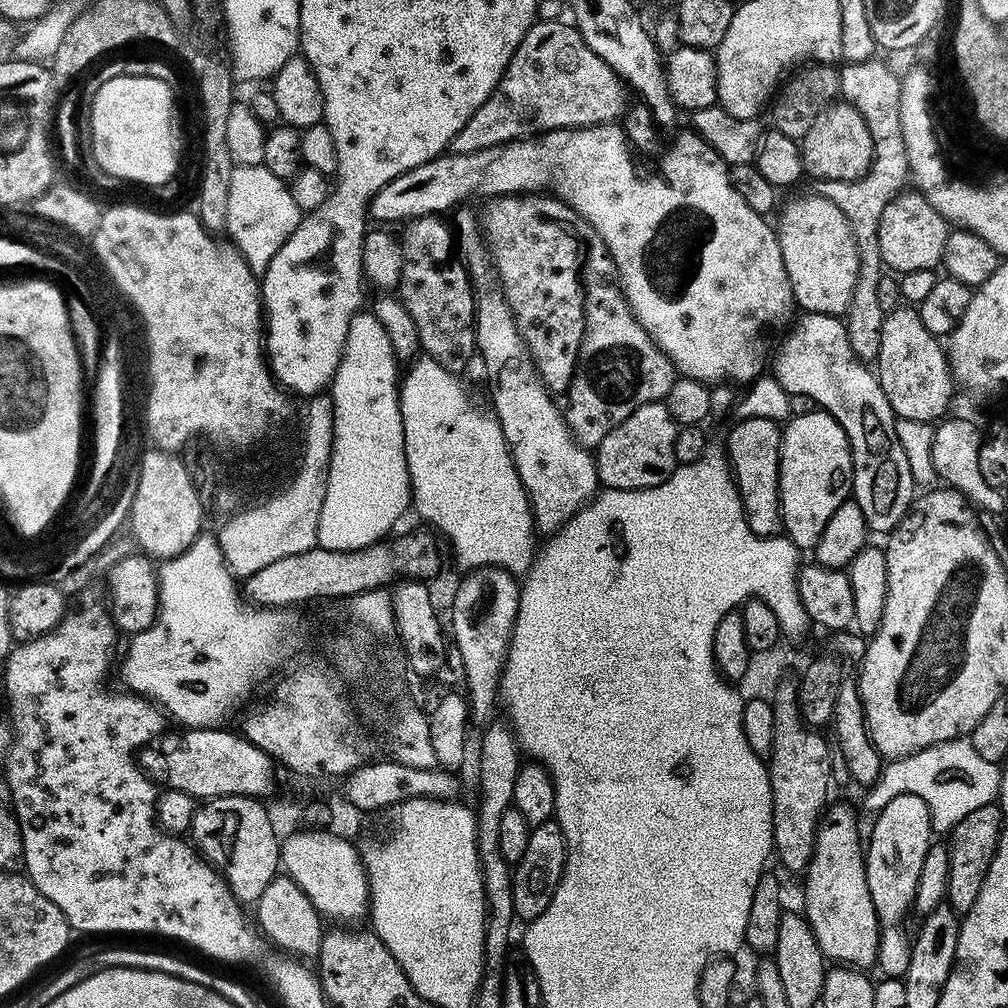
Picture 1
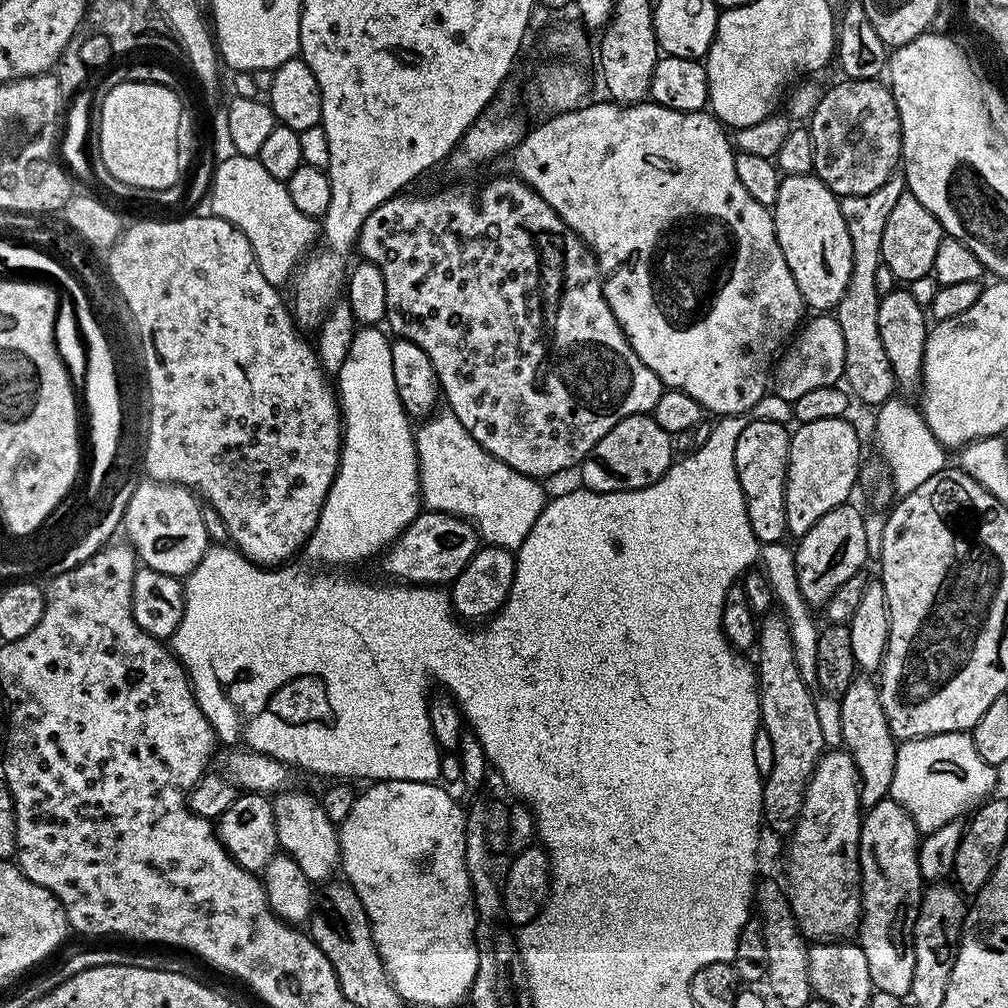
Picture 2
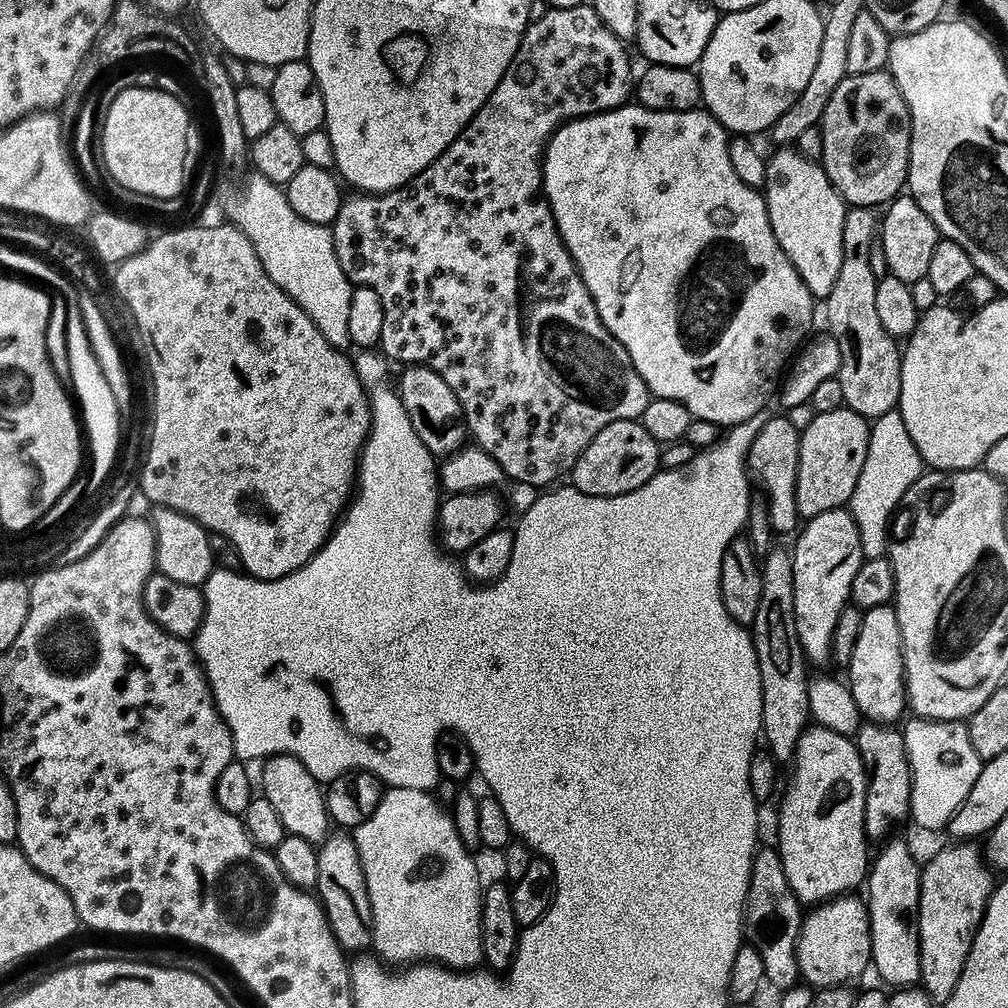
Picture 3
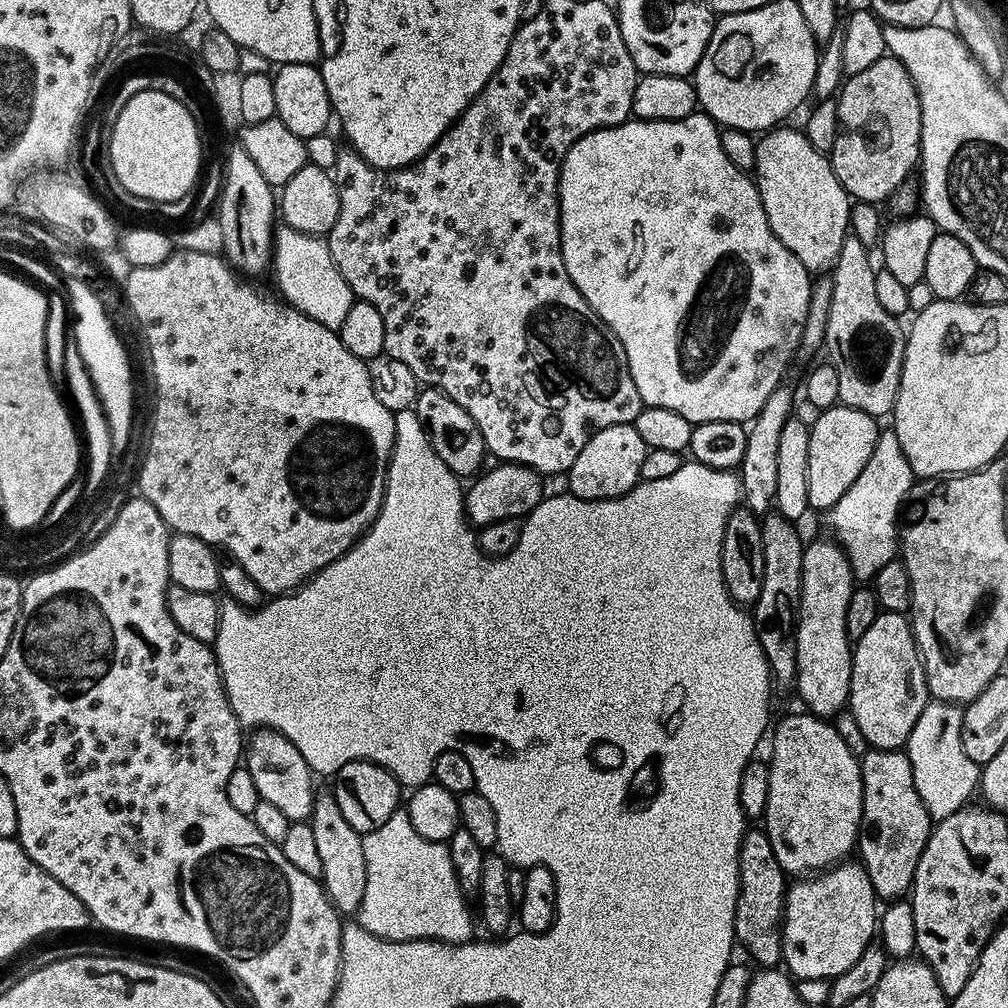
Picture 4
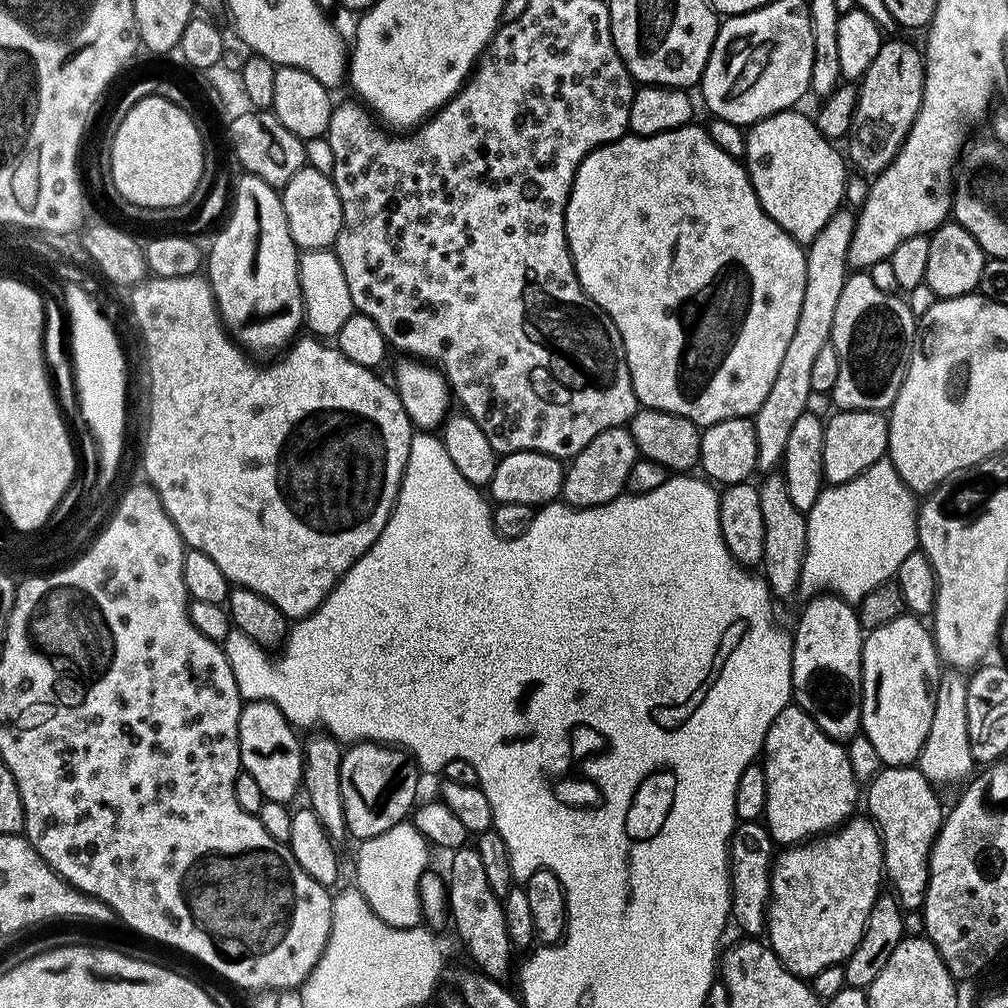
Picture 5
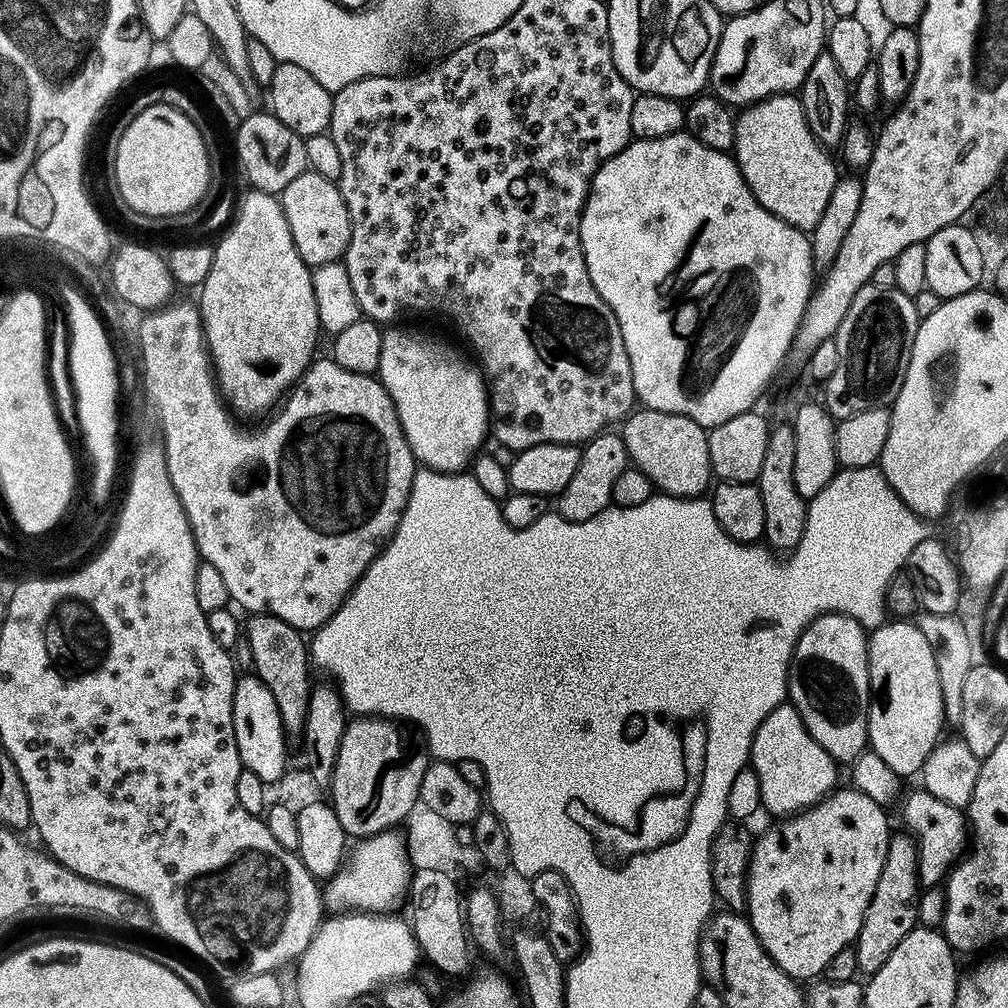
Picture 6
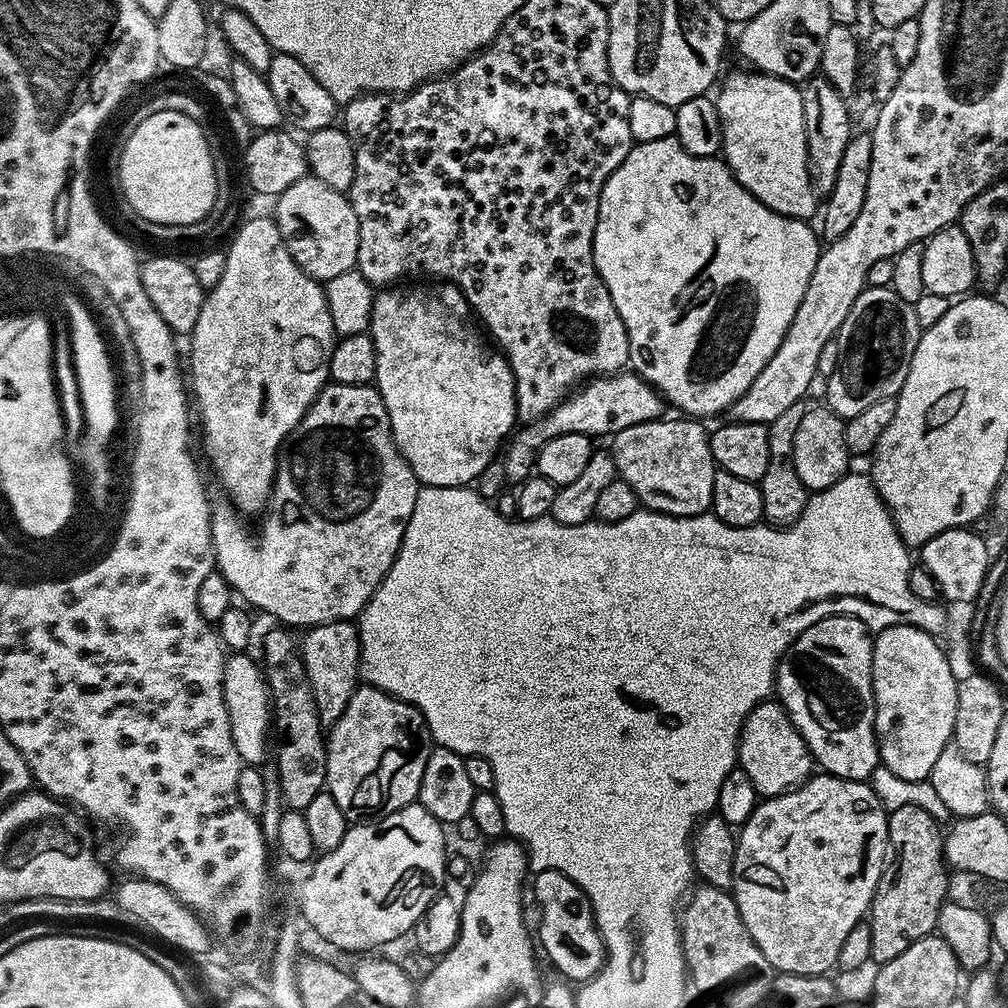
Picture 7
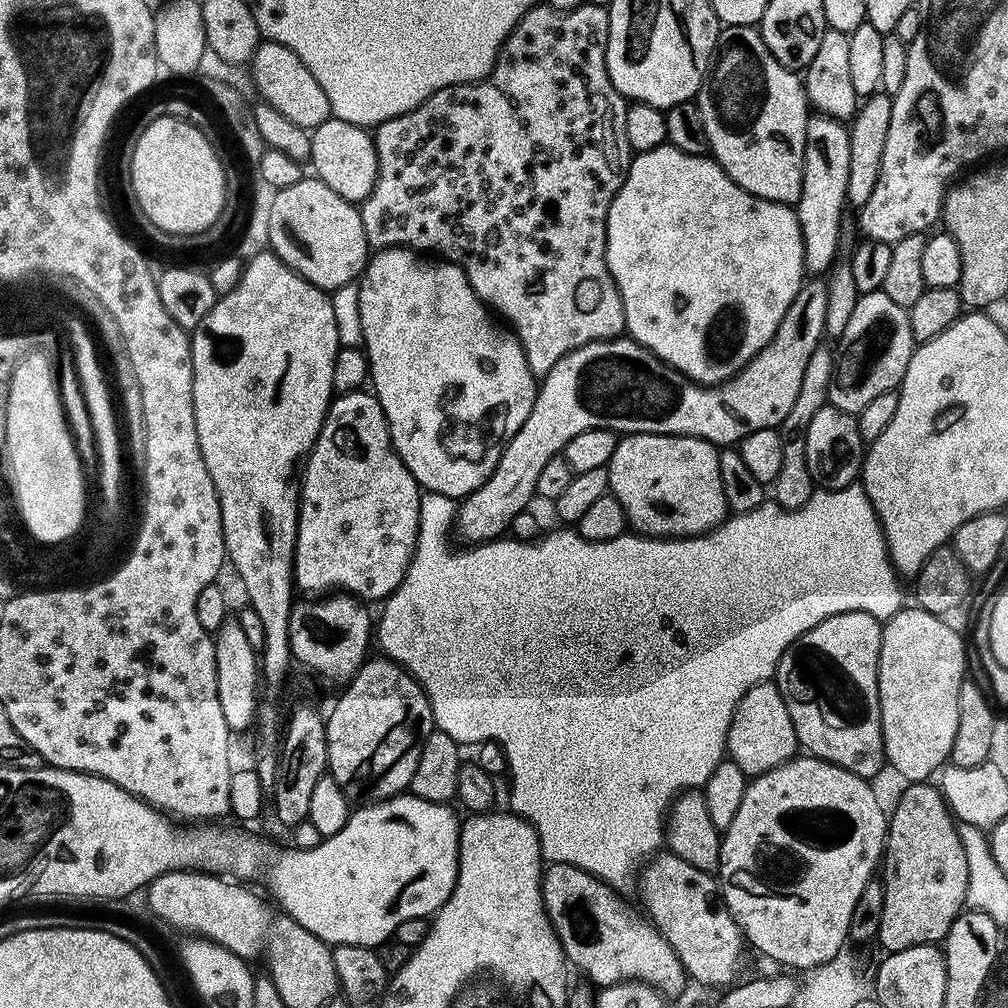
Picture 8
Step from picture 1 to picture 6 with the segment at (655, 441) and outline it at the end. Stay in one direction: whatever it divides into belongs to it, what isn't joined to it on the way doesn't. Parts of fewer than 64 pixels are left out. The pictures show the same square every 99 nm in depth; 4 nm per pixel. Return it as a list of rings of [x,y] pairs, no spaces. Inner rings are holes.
[[[612,430],[601,432],[599,436],[583,445],[574,478],[570,478],[566,490],[562,490],[560,495],[555,497],[555,511],[570,522],[586,522],[602,514],[612,504],[614,482],[618,479],[618,474],[622,474],[622,470],[628,467],[630,467],[628,451],[622,437]]]

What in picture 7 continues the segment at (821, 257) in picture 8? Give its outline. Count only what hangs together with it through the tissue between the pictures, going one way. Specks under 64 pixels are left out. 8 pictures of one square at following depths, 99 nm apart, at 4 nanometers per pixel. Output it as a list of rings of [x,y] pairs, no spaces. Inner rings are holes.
[[[823,74],[808,77],[800,88],[802,106],[804,107],[804,133],[808,147],[808,175],[812,177],[812,185],[817,193],[827,194],[838,178],[838,168],[842,166],[842,154],[846,154],[846,146],[852,141],[852,116],[848,113],[849,101],[834,86],[830,86]]]

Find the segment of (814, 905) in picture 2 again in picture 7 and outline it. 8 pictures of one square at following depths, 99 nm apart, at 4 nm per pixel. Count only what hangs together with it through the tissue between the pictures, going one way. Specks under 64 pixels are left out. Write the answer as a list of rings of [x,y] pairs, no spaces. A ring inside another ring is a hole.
[[[779,699],[762,701],[744,720],[740,731],[740,742],[736,745],[738,766],[750,778],[757,797],[767,798],[787,792],[804,783],[814,772],[814,761],[802,734],[794,726]]]

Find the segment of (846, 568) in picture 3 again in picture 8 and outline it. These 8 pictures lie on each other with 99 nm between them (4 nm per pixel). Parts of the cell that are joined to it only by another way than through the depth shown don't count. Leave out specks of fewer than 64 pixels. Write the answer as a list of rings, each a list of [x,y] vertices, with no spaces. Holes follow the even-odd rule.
[[[865,612],[834,614],[784,651],[774,677],[790,710],[799,747],[865,778],[886,768],[878,698],[881,627],[881,621]]]

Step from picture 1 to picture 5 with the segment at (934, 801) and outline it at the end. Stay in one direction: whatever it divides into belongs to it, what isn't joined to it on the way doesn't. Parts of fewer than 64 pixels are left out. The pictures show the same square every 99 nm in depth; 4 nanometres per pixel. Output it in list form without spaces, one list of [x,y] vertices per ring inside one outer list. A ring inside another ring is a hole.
[[[960,670],[945,671],[945,676],[939,677],[940,685],[934,688],[934,718],[930,718],[930,734],[926,734],[926,742],[920,751],[918,767],[922,775],[933,785],[948,784],[954,780],[964,782],[973,775],[974,761],[970,754],[970,734],[966,730],[966,690],[968,681],[965,673]]]

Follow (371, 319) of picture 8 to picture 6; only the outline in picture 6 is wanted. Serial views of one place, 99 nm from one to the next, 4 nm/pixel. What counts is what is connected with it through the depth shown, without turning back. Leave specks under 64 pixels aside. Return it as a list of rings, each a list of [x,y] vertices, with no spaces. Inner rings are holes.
[[[400,326],[389,327],[384,332],[378,379],[394,402],[398,422],[406,434],[406,442],[413,456],[425,469],[463,473],[484,448],[484,439],[490,436],[489,391],[484,373],[471,359],[463,360],[450,345],[396,327]]]

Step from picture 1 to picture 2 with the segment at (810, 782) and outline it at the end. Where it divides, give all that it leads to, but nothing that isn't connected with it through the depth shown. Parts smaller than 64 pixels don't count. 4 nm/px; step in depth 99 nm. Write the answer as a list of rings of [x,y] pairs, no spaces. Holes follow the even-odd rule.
[[[772,610],[758,624],[758,691],[760,722],[774,745],[774,766],[764,781],[764,820],[776,832],[791,833],[806,798],[816,763],[826,751],[822,729],[818,727],[818,710],[813,689],[802,678],[798,662],[794,662],[794,642],[790,642],[790,626],[779,611]]]

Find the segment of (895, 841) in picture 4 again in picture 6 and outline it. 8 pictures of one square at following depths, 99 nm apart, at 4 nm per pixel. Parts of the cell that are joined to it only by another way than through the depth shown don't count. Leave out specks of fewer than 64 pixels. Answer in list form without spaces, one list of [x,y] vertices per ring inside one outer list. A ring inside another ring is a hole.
[[[918,790],[918,792],[912,792],[903,797],[902,805],[904,804],[904,809],[901,810],[900,816],[902,819],[904,819],[904,824],[906,827],[907,835],[911,836],[913,840],[916,842],[916,879],[919,881],[921,885],[923,885],[924,888],[935,888],[937,885],[941,883],[947,877],[951,867],[953,864],[956,863],[957,860],[960,859],[961,856],[965,855],[966,852],[966,845],[969,843],[970,840],[970,829],[966,823],[966,816],[963,811],[959,808],[955,808],[952,805],[948,805],[943,800],[936,798],[932,794],[930,794],[928,791],[925,790]]]

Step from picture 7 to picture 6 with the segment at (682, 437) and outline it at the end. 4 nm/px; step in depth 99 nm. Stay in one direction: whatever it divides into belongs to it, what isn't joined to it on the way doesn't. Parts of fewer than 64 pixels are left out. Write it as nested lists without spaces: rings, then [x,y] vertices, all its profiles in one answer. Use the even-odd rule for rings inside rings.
[[[641,407],[623,421],[618,434],[624,440],[629,461],[642,470],[663,495],[700,498],[709,491],[714,477],[708,432],[698,422],[678,414]]]

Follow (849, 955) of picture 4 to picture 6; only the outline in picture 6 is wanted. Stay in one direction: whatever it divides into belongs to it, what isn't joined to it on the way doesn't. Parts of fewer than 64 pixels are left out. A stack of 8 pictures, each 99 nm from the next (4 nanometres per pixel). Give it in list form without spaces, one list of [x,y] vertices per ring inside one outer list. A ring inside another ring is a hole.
[[[840,786],[813,808],[781,819],[755,837],[748,863],[746,919],[770,958],[793,980],[808,982],[819,977],[830,958],[855,941],[886,862],[890,831],[884,812],[885,805],[866,798],[857,788]]]

